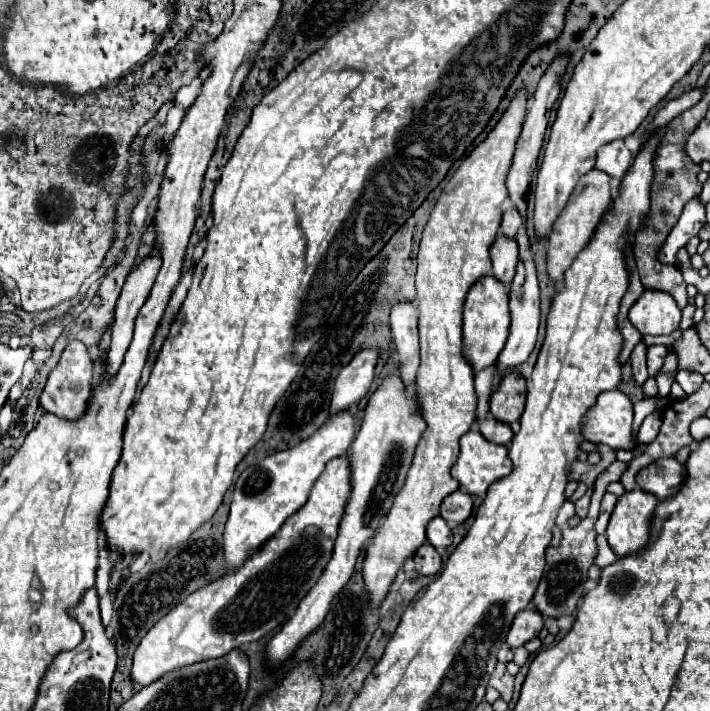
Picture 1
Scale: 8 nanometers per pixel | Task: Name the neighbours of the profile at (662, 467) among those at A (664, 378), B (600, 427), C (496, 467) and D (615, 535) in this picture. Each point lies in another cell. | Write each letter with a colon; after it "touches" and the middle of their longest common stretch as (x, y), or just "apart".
A: apart
B: apart
C: apart
D: touches (648, 492)

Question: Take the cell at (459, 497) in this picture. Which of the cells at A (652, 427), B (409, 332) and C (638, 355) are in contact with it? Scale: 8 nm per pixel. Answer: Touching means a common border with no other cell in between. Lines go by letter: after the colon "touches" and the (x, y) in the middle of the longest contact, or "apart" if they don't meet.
A: apart
B: apart
C: apart

